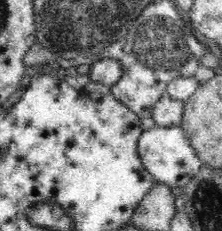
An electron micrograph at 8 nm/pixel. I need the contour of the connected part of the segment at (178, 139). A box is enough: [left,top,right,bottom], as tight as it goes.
[139,126,203,187]

